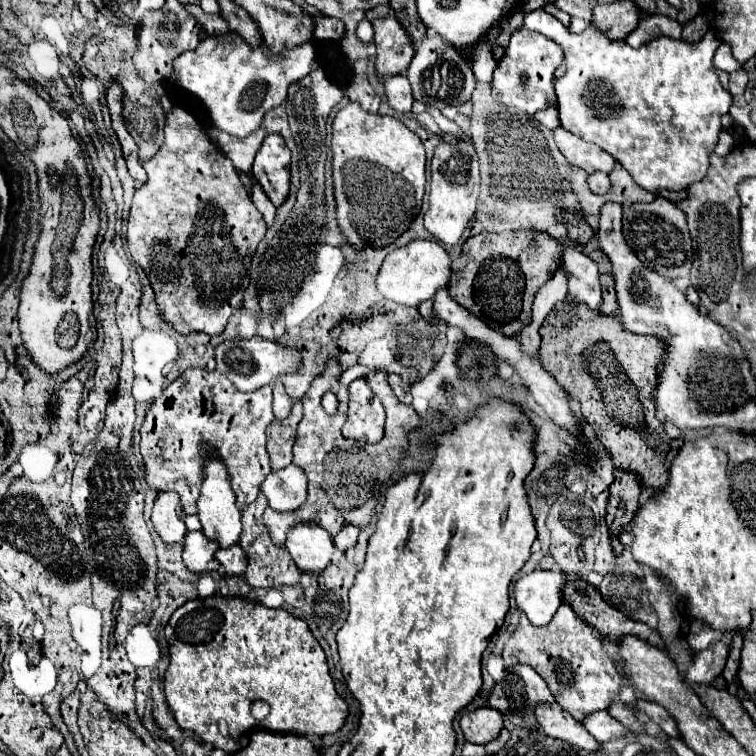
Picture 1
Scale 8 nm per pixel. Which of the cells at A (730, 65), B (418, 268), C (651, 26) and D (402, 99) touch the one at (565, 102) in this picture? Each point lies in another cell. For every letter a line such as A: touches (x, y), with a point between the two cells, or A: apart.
A: touches (714, 65)
B: apart
C: touches (649, 41)
D: apart

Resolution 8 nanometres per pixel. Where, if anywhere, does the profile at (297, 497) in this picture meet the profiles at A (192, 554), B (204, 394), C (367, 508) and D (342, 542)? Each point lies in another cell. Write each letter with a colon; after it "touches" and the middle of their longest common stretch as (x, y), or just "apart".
A: apart
B: touches (263, 481)
C: touches (306, 492)
D: apart

